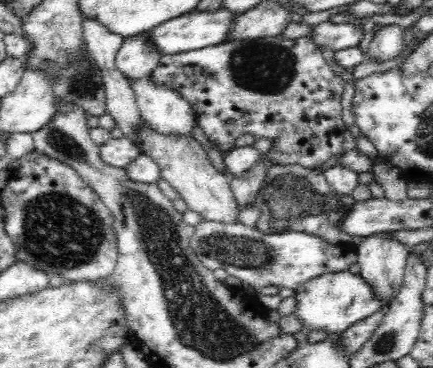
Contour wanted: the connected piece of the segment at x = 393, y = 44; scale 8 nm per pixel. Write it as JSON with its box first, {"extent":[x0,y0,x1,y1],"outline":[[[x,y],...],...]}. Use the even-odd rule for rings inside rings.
{"extent":[365,24,404,61],"outline":[[[397,24],[383,26],[376,34],[376,39],[369,44],[365,59],[375,58],[376,61],[390,61],[397,57],[403,45],[404,29]]]}

